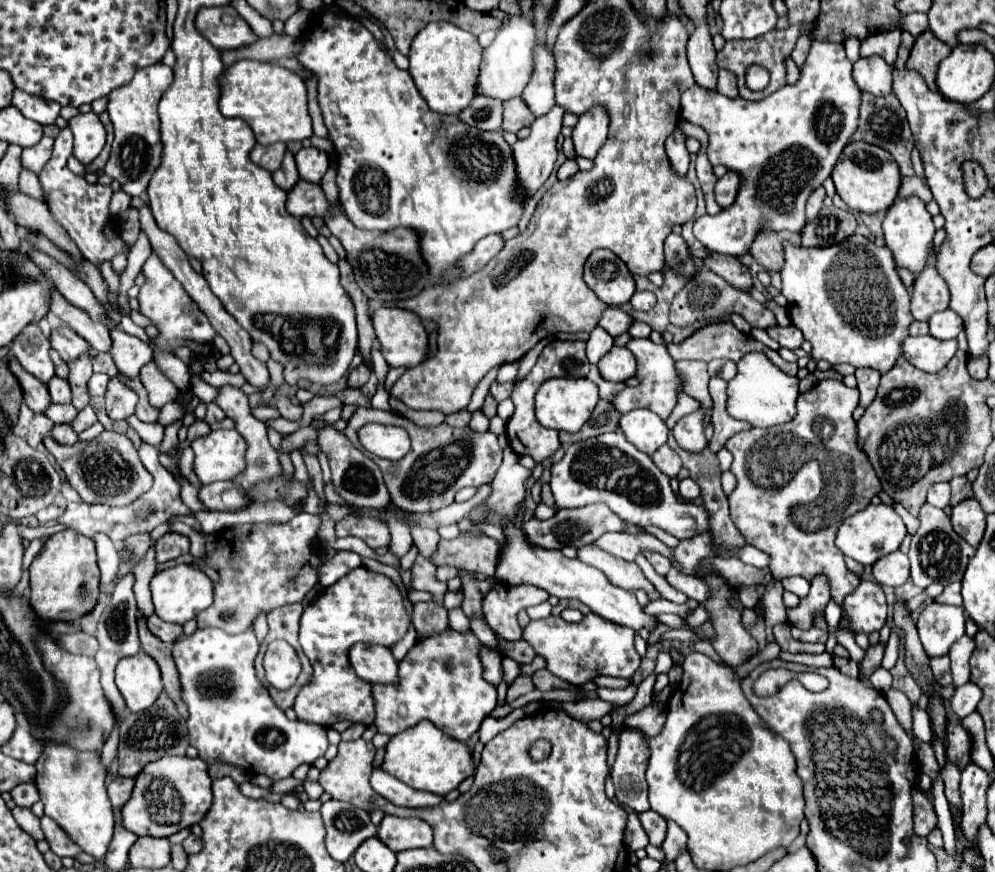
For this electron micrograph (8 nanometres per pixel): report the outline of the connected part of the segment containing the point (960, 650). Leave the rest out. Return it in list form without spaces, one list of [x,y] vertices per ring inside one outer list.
[[[969,636],[959,638],[951,648],[949,648],[949,658],[951,658],[951,672],[953,672],[953,684],[963,686],[969,682],[969,658],[973,654],[975,642]]]

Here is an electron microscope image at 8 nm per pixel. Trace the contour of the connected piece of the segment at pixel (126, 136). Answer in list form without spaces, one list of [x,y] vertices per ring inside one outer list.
[[[155,64],[145,70],[139,70],[129,84],[115,88],[109,94],[107,114],[115,128],[115,140],[105,172],[113,180],[119,180],[123,192],[127,192],[129,196],[141,196],[147,190],[147,184],[161,162],[157,104],[163,92],[169,88],[171,80],[173,80],[173,70],[165,64]]]

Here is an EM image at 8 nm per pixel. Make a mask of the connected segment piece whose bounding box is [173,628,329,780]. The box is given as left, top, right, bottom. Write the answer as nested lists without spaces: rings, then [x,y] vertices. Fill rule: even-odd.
[[[209,628],[209,630],[197,630],[193,636],[183,636],[173,644],[173,660],[177,664],[179,680],[181,680],[181,700],[189,708],[187,718],[187,732],[189,732],[189,744],[199,750],[199,758],[207,764],[223,762],[243,768],[249,774],[265,774],[271,780],[289,778],[293,770],[301,764],[313,764],[317,758],[321,758],[329,746],[327,734],[323,732],[323,726],[309,724],[309,722],[293,722],[289,720],[283,710],[277,708],[265,686],[259,682],[255,674],[255,656],[259,652],[257,638],[253,630],[247,630],[243,634],[229,636],[223,630]]]

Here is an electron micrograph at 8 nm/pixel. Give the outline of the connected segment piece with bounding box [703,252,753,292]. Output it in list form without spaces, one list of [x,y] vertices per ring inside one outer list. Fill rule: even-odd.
[[[711,252],[705,260],[703,260],[703,266],[713,270],[715,274],[723,276],[731,286],[737,286],[739,290],[749,290],[753,286],[753,280],[751,280],[751,274],[749,274],[749,268],[743,266],[739,262],[739,258],[735,256],[723,256],[723,254],[717,254],[717,252]]]

